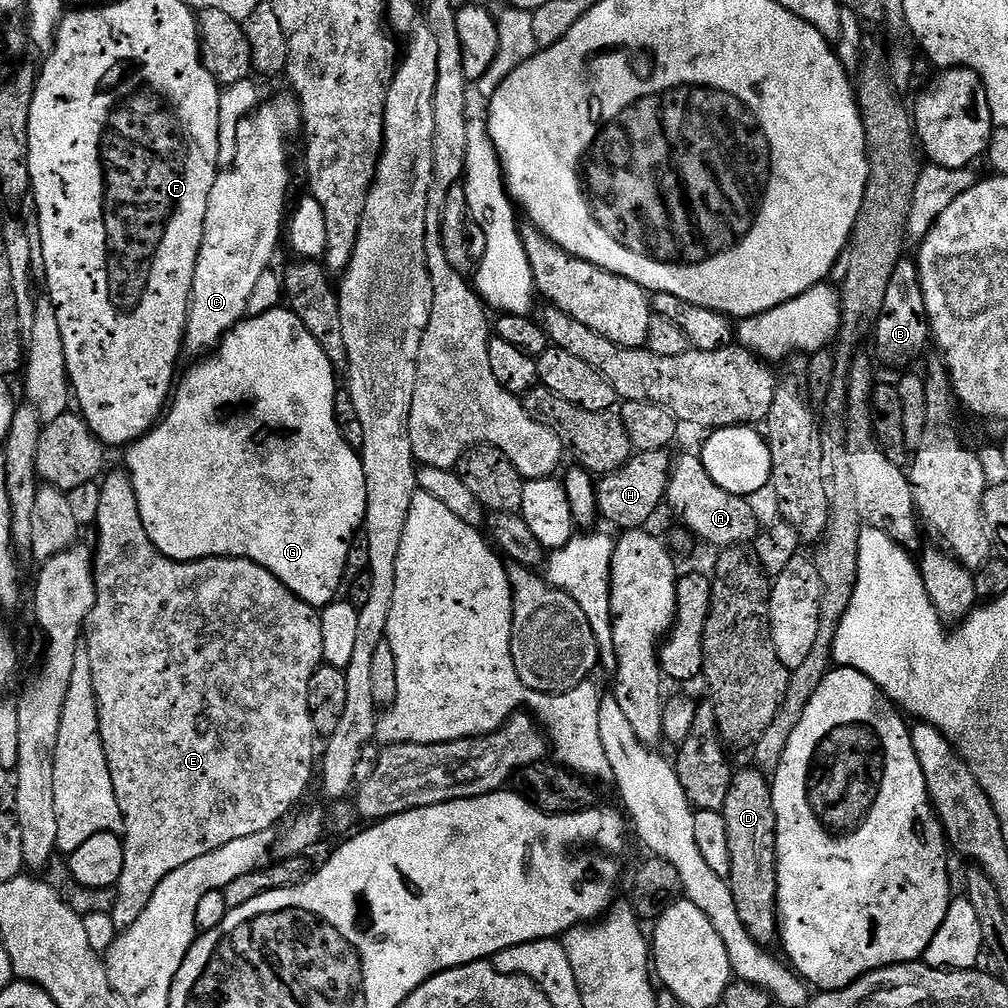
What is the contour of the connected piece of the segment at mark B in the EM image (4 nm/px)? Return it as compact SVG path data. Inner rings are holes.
M901 258L898 266L894 266L894 274L890 274L890 286L886 286L886 298L884 299L884 309L878 314L876 323L874 325L874 333L876 332L876 356L875 359L885 364L888 368L904 368L900 370L908 370L912 363L927 350L928 344L930 348L930 329L928 326L928 315L926 314L926 298L922 298L922 286L920 285L920 269L915 259L908 260L909 258Z

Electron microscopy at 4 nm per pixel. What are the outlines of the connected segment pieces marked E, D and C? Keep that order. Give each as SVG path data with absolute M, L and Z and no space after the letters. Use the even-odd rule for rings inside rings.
M124 470L110 472L100 484L102 498L94 525L96 597L94 610L90 610L88 615L86 643L90 654L90 674L94 674L100 737L106 750L106 762L110 766L110 782L114 782L114 794L124 815L122 878L118 878L116 883L116 905L111 911L114 926L123 930L138 922L142 910L150 906L154 890L158 890L158 886L167 876L174 874L174 870L182 870L186 862L194 862L194 858L202 858L202 854L210 854L210 850L218 850L218 846L227 846L237 838L250 838L250 834L273 831L277 827L275 824L307 794L312 780L314 784L314 773L318 768L318 737L308 705L310 678L314 678L314 670L324 663L324 651L320 612L278 582L270 570L249 560L239 560L237 556L215 556L212 560L190 562L178 562L163 556L152 545L142 526L131 476Z
M755 766L733 771L730 782L730 794L726 794L723 810L724 829L728 839L730 854L730 874L728 885L734 894L734 906L738 910L738 918L742 918L742 926L746 926L746 934L754 938L761 946L772 946L778 940L778 921L776 918L776 815L772 801L772 785L769 777Z
M291 95L276 96L272 101L261 103L260 107L256 109L250 122L243 125L240 133L240 138L236 142L236 160L227 170L221 171L217 175L214 182L214 190L210 190L210 198L206 206L206 222L204 223L204 233L202 234L202 246L198 254L198 262L194 270L194 282L192 283L192 302L188 306L188 325L184 331L184 348L187 351L200 352L199 354L208 354L213 350L219 348L220 341L223 340L224 335L231 330L233 326L245 319L248 311L248 303L255 287L258 284L259 276L270 268L272 263L272 255L276 252L276 247L282 244L282 233L286 228L286 208L284 212L284 203L290 200L288 194L288 185L290 179L290 169L288 170L288 139L292 135L301 131L302 125L300 123L300 105L296 103Z

